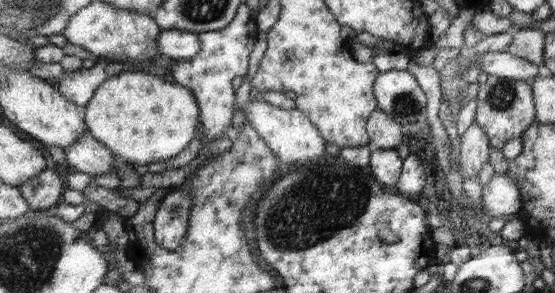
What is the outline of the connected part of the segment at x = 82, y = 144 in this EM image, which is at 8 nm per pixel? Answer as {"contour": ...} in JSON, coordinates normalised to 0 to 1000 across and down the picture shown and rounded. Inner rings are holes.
{"contour":[[[153,451],[142,485],[114,509],[119,526],[119,560],[128,580],[142,580],[168,604],[200,590],[211,532],[168,468],[166,451]]]}

